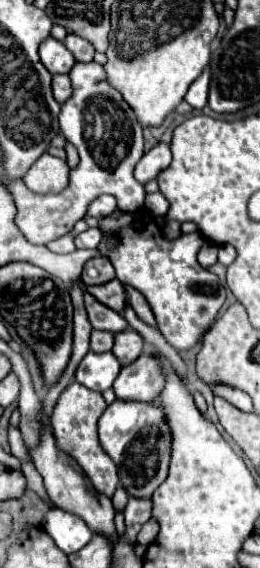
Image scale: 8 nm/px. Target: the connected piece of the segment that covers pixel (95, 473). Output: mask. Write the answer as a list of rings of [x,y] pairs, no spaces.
[[[71,383],[59,397],[53,417],[51,417],[51,427],[57,439],[59,449],[69,453],[71,457],[77,459],[77,463],[83,467],[85,475],[93,481],[95,489],[107,497],[113,497],[113,491],[117,487],[117,467],[113,459],[101,449],[99,437],[97,437],[97,421],[103,415],[107,403],[99,391],[91,391],[83,387],[81,383]]]

